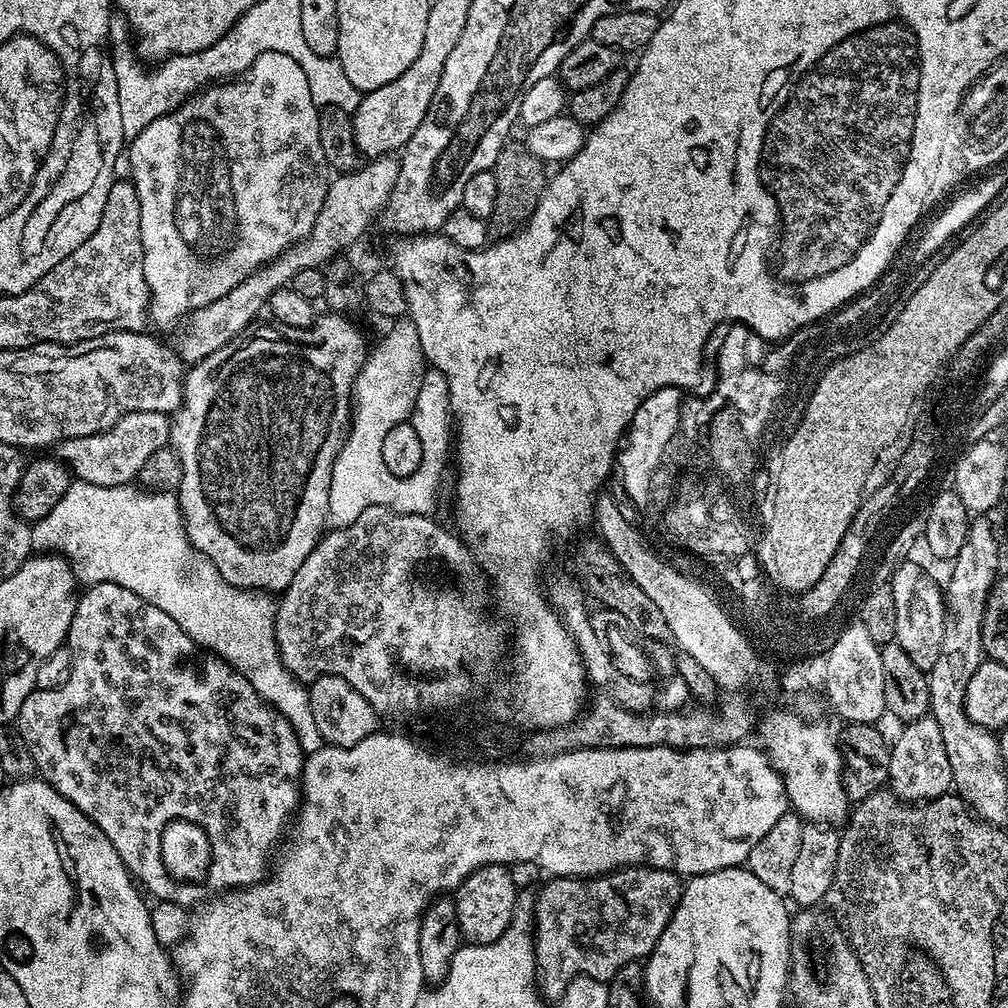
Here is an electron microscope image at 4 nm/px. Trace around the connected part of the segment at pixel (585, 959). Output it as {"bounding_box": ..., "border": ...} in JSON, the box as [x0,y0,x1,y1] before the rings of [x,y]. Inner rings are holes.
{"bounding_box":[534,866,682,1002],"border":[[[643,866],[638,868],[618,868],[614,872],[591,878],[561,876],[559,878],[549,879],[547,882],[549,884],[541,890],[540,896],[538,892],[538,895],[534,900],[534,943],[536,946],[536,974],[538,977],[538,988],[539,991],[552,1002],[559,1000],[561,994],[568,989],[570,981],[576,979],[578,976],[586,975],[595,980],[603,980],[607,982],[611,980],[614,973],[618,970],[622,970],[622,966],[635,964],[647,958],[647,956],[654,950],[658,938],[662,938],[662,930],[666,930],[666,926],[670,922],[670,918],[678,906],[682,891],[681,877],[677,876],[675,872],[667,872],[661,868],[645,868]]]}

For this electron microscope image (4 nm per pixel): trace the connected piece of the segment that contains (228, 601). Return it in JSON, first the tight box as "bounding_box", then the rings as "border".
{"bounding_box":[31,480,325,752],"border":[[[76,480],[66,490],[66,494],[62,494],[58,506],[54,506],[54,510],[50,510],[50,514],[46,514],[46,518],[35,521],[31,525],[32,529],[32,547],[44,554],[59,554],[64,557],[72,566],[72,573],[76,575],[77,581],[81,585],[91,586],[93,584],[117,584],[126,590],[130,590],[134,594],[138,594],[146,602],[150,602],[154,606],[158,606],[158,610],[162,610],[162,614],[170,614],[170,618],[174,618],[174,622],[178,622],[178,626],[190,637],[195,644],[199,644],[201,648],[213,652],[215,656],[220,656],[229,664],[229,666],[240,672],[246,678],[246,682],[250,682],[250,686],[254,686],[254,690],[266,703],[272,705],[272,709],[282,718],[286,718],[286,722],[290,724],[296,732],[298,738],[298,746],[305,752],[316,752],[320,748],[325,747],[322,734],[318,730],[318,726],[314,722],[314,712],[310,706],[310,698],[308,697],[309,689],[302,686],[301,681],[292,676],[280,661],[278,648],[276,646],[276,604],[271,595],[236,588],[230,582],[226,582],[222,578],[222,574],[212,565],[209,560],[199,555],[192,543],[188,540],[188,535],[184,529],[184,516],[180,513],[180,501],[171,491],[168,490],[141,490],[132,484],[119,484],[118,486],[94,486],[90,482],[82,482]]]}

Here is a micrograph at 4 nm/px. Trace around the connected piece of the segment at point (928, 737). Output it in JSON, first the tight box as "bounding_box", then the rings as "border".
{"bounding_box":[887,714,953,802],"border":[[[927,714],[916,721],[905,723],[900,737],[891,741],[890,774],[887,787],[900,800],[923,802],[945,795],[953,787],[950,758],[946,758],[946,745],[938,722]]]}

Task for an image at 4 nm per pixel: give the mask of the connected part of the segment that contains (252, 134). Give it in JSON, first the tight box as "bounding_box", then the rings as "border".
{"bounding_box":[126,52,330,328],"border":[[[263,52],[254,58],[243,76],[231,80],[217,82],[199,92],[189,96],[180,107],[165,116],[158,117],[142,134],[131,137],[126,148],[130,179],[138,194],[140,207],[140,229],[142,230],[142,270],[148,287],[148,318],[158,327],[164,328],[167,324],[179,325],[188,313],[198,310],[202,306],[210,306],[222,294],[230,294],[238,282],[242,282],[254,270],[282,254],[291,244],[304,240],[314,226],[322,206],[326,202],[326,194],[330,183],[330,169],[326,158],[322,154],[322,142],[318,142],[318,114],[314,98],[310,98],[310,84],[306,82],[306,70],[290,58],[290,54],[281,52]]]}

